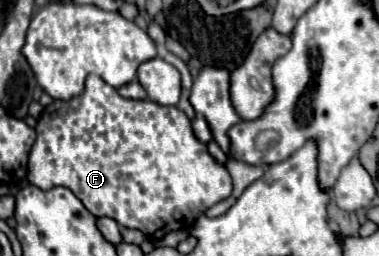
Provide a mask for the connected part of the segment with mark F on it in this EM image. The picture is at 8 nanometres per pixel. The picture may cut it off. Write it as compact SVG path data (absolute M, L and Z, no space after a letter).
M88 75L86 85L84 85L84 93L70 99L70 101L52 101L48 107L44 107L38 123L36 123L36 141L32 145L30 151L30 159L28 159L28 181L40 189L52 189L56 185L68 187L82 203L84 207L94 215L94 217L110 217L114 219L118 225L122 227L130 227L130 229L138 229L142 231L146 237L150 239L160 239L162 235L166 235L172 229L190 229L196 219L212 205L220 203L222 199L226 199L232 193L232 177L228 173L228 169L218 163L204 147L204 143L200 143L190 127L190 119L184 115L184 111L180 111L178 107L166 107L166 105L158 105L154 101L134 101L134 99L124 99L118 95L118 91L114 87L110 87L108 83L104 83L98 75Z

